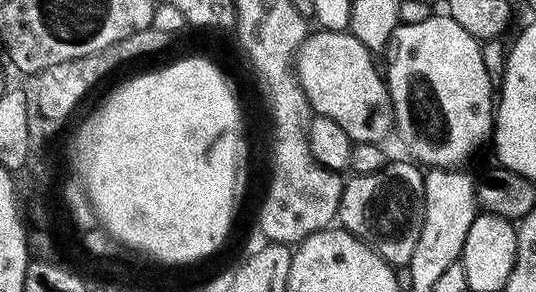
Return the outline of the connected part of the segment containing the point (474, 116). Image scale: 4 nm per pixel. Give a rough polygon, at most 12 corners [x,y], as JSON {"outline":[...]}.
{"outline":[[401,24],[388,94],[411,157],[460,168],[494,134],[481,39]]}

